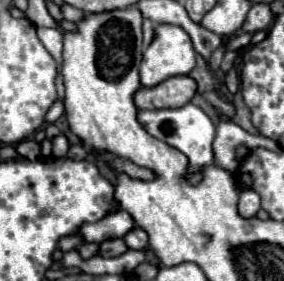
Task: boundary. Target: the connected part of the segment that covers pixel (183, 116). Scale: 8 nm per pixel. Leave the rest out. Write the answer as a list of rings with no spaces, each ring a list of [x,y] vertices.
[[[187,103],[183,107],[177,109],[143,109],[137,113],[139,123],[143,125],[143,129],[153,135],[155,139],[179,149],[187,159],[187,173],[185,179],[189,185],[197,185],[203,179],[203,169],[217,165],[215,163],[215,153],[213,153],[213,139],[215,139],[215,125],[211,121],[211,117],[197,105]]]

